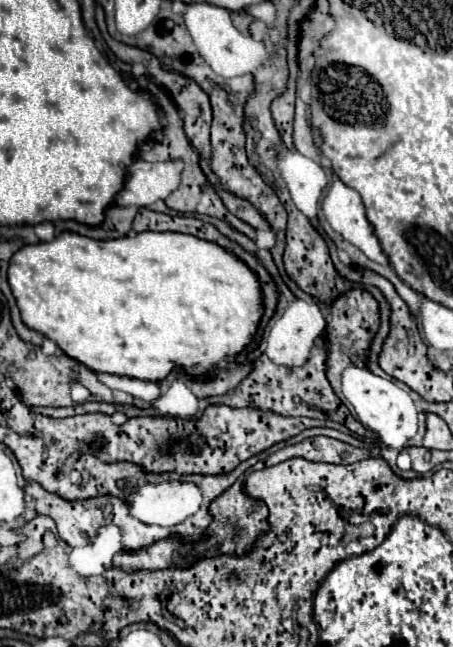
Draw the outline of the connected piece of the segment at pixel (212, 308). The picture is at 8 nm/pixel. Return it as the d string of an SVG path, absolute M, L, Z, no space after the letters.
M145 231L137 233L135 237L119 237L119 239L107 239L107 241L97 241L91 237L83 237L77 233L61 233L49 243L35 243L35 245L25 245L17 253L13 253L7 269L7 283L11 287L11 293L17 301L17 307L21 311L23 323L37 331L43 333L47 339L51 339L59 349L63 349L71 359L77 359L91 371L99 373L113 373L113 375L125 375L141 381L161 381L165 379L175 365L183 365L191 375L203 377L207 371L211 371L215 365L227 361L229 357L235 357L249 345L251 337L255 335L257 323L263 313L261 305L261 287L257 275L237 257L227 253L223 247L197 239L193 235L183 235L183 233L155 233L155 231Z

